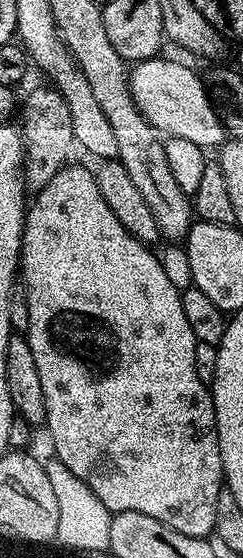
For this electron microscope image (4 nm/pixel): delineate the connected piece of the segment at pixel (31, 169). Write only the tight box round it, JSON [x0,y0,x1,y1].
[19,86,75,190]

